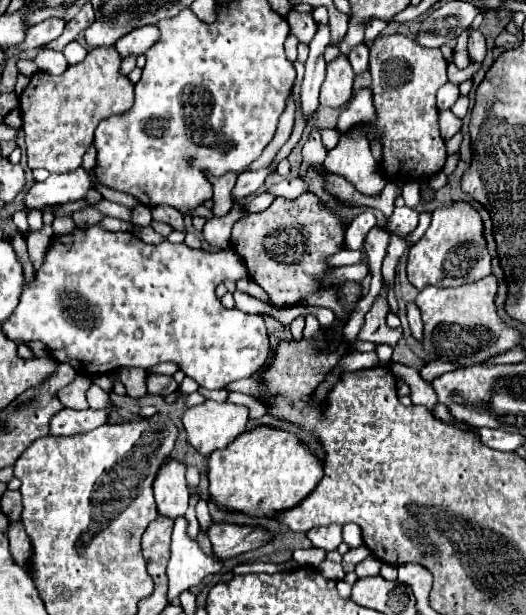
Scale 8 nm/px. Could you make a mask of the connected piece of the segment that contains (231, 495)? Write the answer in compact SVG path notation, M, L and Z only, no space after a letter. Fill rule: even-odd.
M258 426L210 456L208 494L220 510L274 518L278 512L298 506L318 486L322 476L322 462L292 432Z

